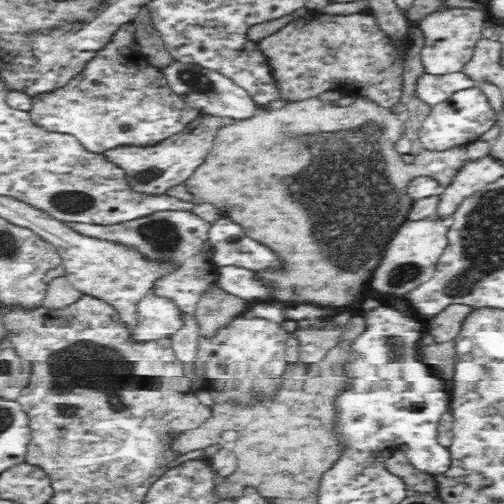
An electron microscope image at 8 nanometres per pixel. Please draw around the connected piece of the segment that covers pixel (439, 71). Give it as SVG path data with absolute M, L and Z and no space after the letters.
M474 7L442 8L420 18L417 27L423 35L423 45L418 54L424 72L432 76L460 73L472 56L472 48L482 39L482 28L488 24L487 11Z

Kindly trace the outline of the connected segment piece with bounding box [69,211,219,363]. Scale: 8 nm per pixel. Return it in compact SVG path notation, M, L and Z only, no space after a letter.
M182 211L159 212L130 223L101 227L100 225L69 223L74 232L91 239L98 239L124 247L124 250L134 250L140 254L144 262L152 266L164 266L164 272L153 281L152 293L161 299L168 299L180 311L180 327L169 337L173 354L183 363L194 361L197 354L198 337L201 335L196 311L200 299L204 295L215 294L217 272L219 267L212 261L212 256L206 253L205 243L208 242L210 223L198 215Z

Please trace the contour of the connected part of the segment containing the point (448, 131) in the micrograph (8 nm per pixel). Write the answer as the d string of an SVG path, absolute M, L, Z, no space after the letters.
M478 86L456 91L444 102L431 107L431 110L424 119L421 128L418 130L418 137L423 146L431 151L445 151L452 146L462 145L478 140L483 132L486 132L497 120L484 98L484 93Z

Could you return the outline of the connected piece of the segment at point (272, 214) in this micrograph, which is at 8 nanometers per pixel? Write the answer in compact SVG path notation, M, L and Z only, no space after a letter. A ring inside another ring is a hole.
M316 97L287 104L278 110L261 108L249 119L220 128L204 164L200 164L182 184L192 195L193 205L214 204L222 212L227 212L244 236L263 244L276 256L276 262L266 270L250 270L252 279L260 283L261 290L268 292L272 300L314 304L332 308L332 312L348 310L360 304L364 282L378 266L394 232L407 221L411 208L404 186L414 177L410 172L412 166L404 163L402 155L394 148L384 150L384 154L378 152L378 126L388 126L392 118L394 114L389 110L381 110L378 105L360 97L345 107L320 102ZM338 184L348 186L348 192L338 192Z

